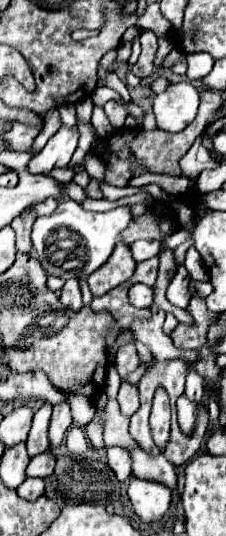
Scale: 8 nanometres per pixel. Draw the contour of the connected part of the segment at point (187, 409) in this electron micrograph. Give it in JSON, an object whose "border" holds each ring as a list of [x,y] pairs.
{"border":[[[181,395],[177,399],[177,419],[179,419],[179,427],[185,435],[191,435],[197,423],[197,413],[199,413],[199,403],[189,401],[185,395]]]}

